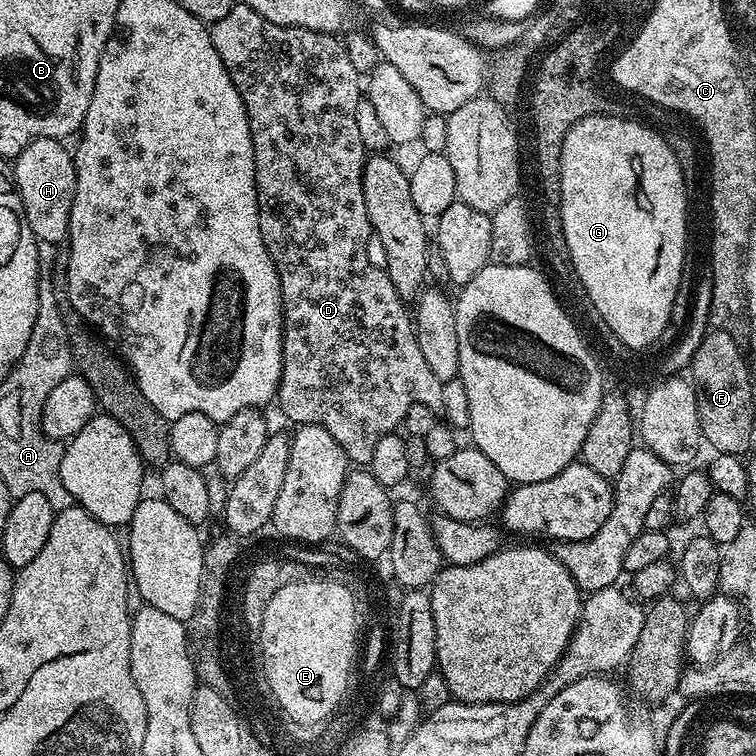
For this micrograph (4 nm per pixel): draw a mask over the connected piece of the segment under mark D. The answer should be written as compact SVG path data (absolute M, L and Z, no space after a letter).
M242 2L233 3L230 14L226 14L226 18L218 18L218 22L210 25L212 33L212 41L214 42L214 50L218 50L218 58L222 58L222 62L226 66L226 70L230 74L230 78L234 82L234 86L238 90L238 94L242 98L242 102L246 106L246 114L250 122L250 134L252 135L252 145L254 146L254 162L256 163L256 201L258 202L258 210L260 211L260 229L262 230L262 238L266 250L270 254L270 258L276 264L276 273L280 279L280 308L284 312L284 341L282 342L282 374L280 375L280 386L278 389L278 401L280 400L280 408L293 420L293 425L313 424L314 426L322 426L322 430L326 430L326 434L330 434L330 438L334 438L334 442L338 442L338 446L342 446L344 453L348 455L349 461L356 466L368 466L374 453L373 448L378 444L378 440L383 435L395 433L397 429L404 423L404 415L406 410L410 410L410 406L417 404L418 406L430 406L430 410L434 413L442 413L442 386L444 382L439 381L430 370L429 363L423 357L422 351L419 349L419 342L416 340L416 329L414 327L413 317L407 312L405 301L400 299L398 290L394 290L394 282L390 282L387 271L378 266L374 266L374 262L370 262L370 258L366 258L366 242L373 236L372 223L368 217L366 210L366 198L364 197L364 162L366 153L362 146L362 138L358 135L358 118L348 118L348 106L342 106L342 102L336 102L336 86L320 86L320 72L304 72L304 64L302 64L302 48L294 48L294 26L282 26L270 22L266 18L262 18L262 14L258 14L250 6L246 6Z

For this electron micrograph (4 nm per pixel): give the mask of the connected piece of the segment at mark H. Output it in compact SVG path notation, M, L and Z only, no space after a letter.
M43 136L30 142L14 160L16 193L26 214L26 222L39 242L60 246L68 239L70 210L76 193L76 162L71 151L63 148L54 136Z

